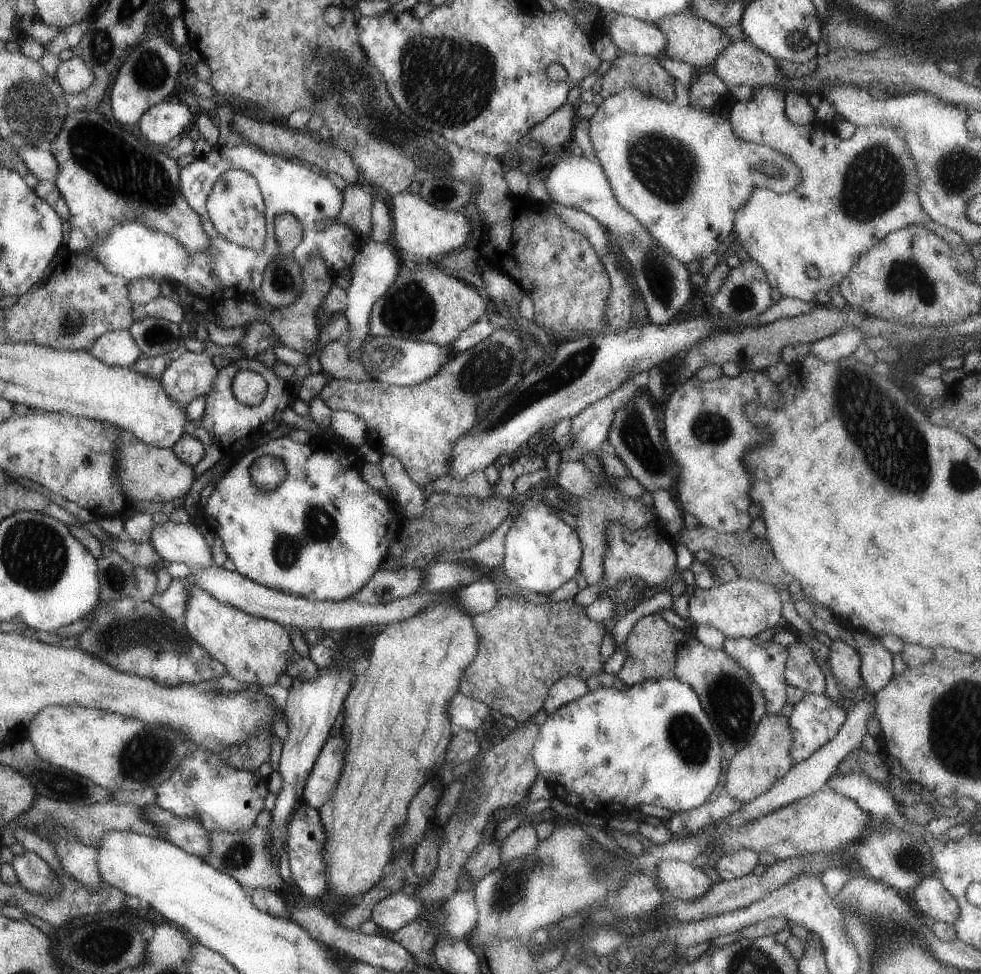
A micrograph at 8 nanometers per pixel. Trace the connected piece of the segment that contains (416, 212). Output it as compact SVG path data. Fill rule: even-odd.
M407 191L394 193L392 218L397 248L402 254L414 258L416 264L428 264L435 258L449 260L471 241L473 228L465 213L438 208L422 199L420 193L411 194Z

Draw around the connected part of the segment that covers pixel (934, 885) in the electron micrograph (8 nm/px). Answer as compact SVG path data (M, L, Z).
M938 877L922 879L915 886L913 895L912 898L918 904L922 915L948 924L953 924L958 918L959 904L944 888Z

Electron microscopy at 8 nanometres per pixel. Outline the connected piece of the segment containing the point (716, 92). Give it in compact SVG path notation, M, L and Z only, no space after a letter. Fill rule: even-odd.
M711 68L708 72L703 72L688 88L692 106L710 109L710 106L725 98L726 95L721 93L721 88L727 90L728 86Z

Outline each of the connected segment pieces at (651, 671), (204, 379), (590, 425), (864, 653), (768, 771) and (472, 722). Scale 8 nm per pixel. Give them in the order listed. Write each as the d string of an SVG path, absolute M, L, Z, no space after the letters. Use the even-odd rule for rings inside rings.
M660 613L644 616L634 624L625 641L626 660L617 677L628 687L650 679L674 678L677 650L690 641L685 631L671 626Z
M186 350L173 358L159 381L166 394L184 409L197 396L209 394L218 373L208 353Z
M648 371L641 372L638 375L634 375L632 379L627 380L620 388L614 390L607 397L587 405L578 414L575 414L571 420L571 443L565 446L563 449L559 449L562 461L578 461L582 459L588 453L597 452L598 448L608 437L608 431L614 416L614 413L625 402L628 402L634 395L640 392L646 392L648 385Z
M864 645L859 650L859 669L866 690L877 694L893 677L890 651L882 646Z
M766 713L757 724L752 738L730 760L725 761L720 789L734 800L748 802L774 786L794 766L790 749L793 736L786 717Z
M458 691L448 703L447 715L450 719L454 733L458 730L480 731L484 720L489 712L489 706L483 702L477 701L471 696L464 696L464 693Z

